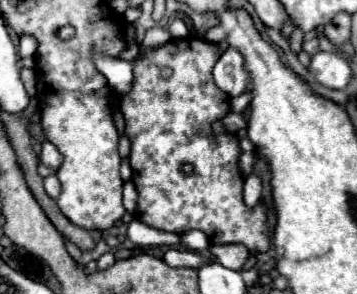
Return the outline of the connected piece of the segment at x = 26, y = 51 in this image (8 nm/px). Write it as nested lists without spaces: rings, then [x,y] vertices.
[[[25,36],[20,40],[18,53],[21,59],[33,56],[35,49],[36,43],[32,37]]]

